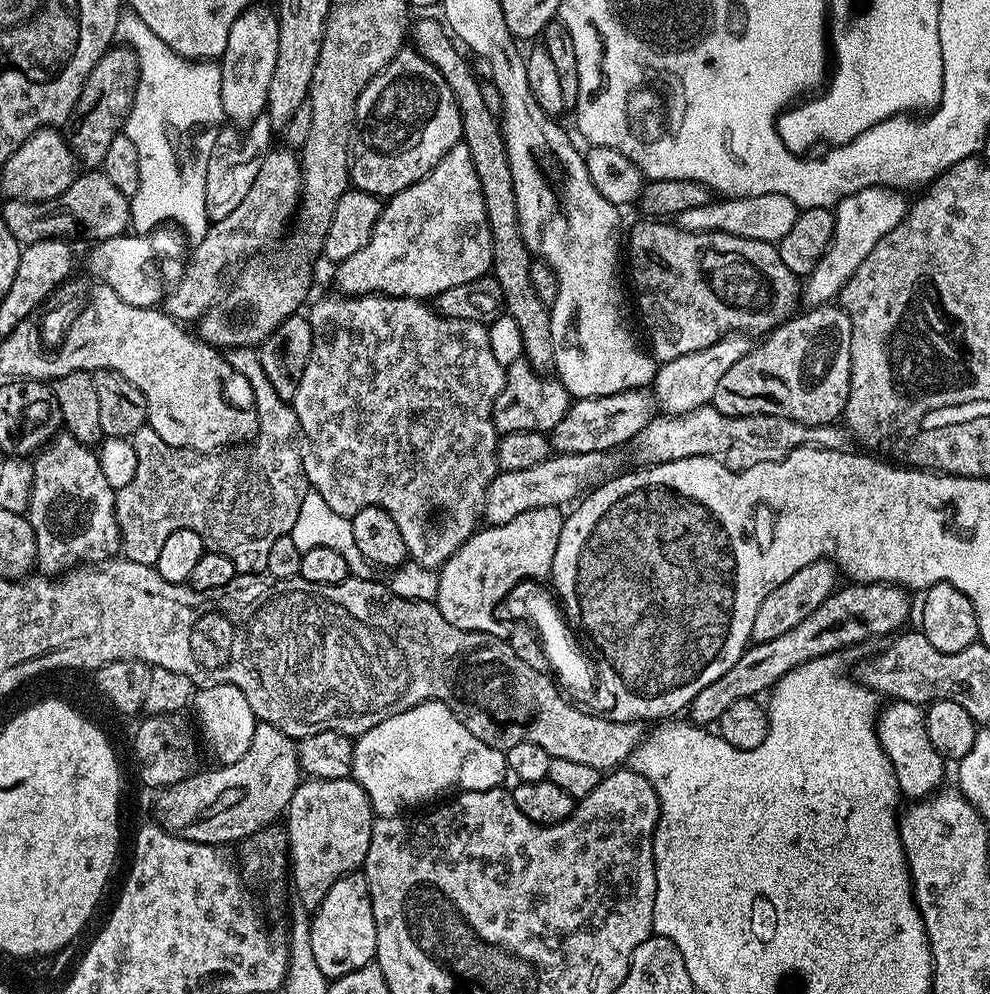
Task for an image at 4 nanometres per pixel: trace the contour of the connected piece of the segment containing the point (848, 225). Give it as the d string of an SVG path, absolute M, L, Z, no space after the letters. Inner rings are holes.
M863 188L840 201L834 209L836 221L834 234L826 254L820 260L820 265L803 281L802 300L805 305L819 306L831 304L839 297L841 290L846 286L848 279L866 262L866 254L902 222L908 213L910 200L907 200L903 191L894 188Z

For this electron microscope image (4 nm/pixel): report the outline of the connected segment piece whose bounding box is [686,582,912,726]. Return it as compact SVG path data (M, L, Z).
M852 582L847 586L849 588L841 587L833 592L830 598L826 598L826 602L822 602L822 606L818 606L818 610L814 610L814 614L810 614L810 618L798 622L794 630L786 630L786 634L774 638L774 642L749 643L742 658L738 658L738 662L734 662L734 666L730 666L730 670L726 670L722 678L714 678L710 686L694 694L686 709L687 719L696 726L715 725L732 703L767 693L799 664L814 658L843 653L843 648L864 644L875 636L891 637L905 627L903 624L908 620L908 611L912 604L908 601L909 593L900 585Z

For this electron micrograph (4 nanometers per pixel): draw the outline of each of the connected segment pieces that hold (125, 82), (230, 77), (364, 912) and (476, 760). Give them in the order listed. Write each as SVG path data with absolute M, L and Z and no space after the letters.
M127 46L109 48L96 63L94 70L90 70L76 103L76 110L70 117L72 133L66 136L72 146L72 153L85 169L99 169L104 163L110 142L123 133L124 123L128 121L132 104L136 100L136 86L139 82L140 67L136 51Z
M255 6L245 8L234 26L230 26L230 38L226 38L226 50L218 63L222 74L222 110L233 125L247 126L265 115L270 78L274 74L274 62L278 62L279 29L280 22L273 9L271 12Z
M357 870L338 878L326 898L311 913L310 943L318 970L329 978L345 976L376 959L376 927L370 902L370 886L363 871Z
M423 700L410 710L386 717L378 726L355 737L352 749L351 779L366 790L376 816L407 813L412 810L407 808L415 804L424 804L443 792L451 793L459 780L460 792L481 792L505 783L505 753L474 738L458 717L437 700Z

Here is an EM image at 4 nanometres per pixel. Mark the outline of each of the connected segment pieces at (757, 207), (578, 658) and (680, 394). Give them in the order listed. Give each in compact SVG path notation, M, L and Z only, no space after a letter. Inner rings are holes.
M758 194L757 196L733 196L714 198L706 206L694 206L694 210L682 210L674 218L677 228L687 232L725 232L738 238L750 238L758 242L778 244L797 221L800 209L784 194Z
M523 580L516 583L508 592L508 597L504 603L504 611L506 610L510 616L516 616L512 618L522 619L535 626L543 644L543 650L546 651L549 667L563 689L574 692L588 692L594 684L592 668L573 632L566 624L567 619L563 611L551 596L551 589L549 587L547 589L545 586L547 586L545 583L537 580Z
M731 332L714 346L706 346L706 350L698 350L694 354L682 354L682 358L663 361L657 367L654 381L654 400L661 413L669 416L681 416L699 408L711 405L714 390L718 390L718 382L754 346L753 341L743 332Z

